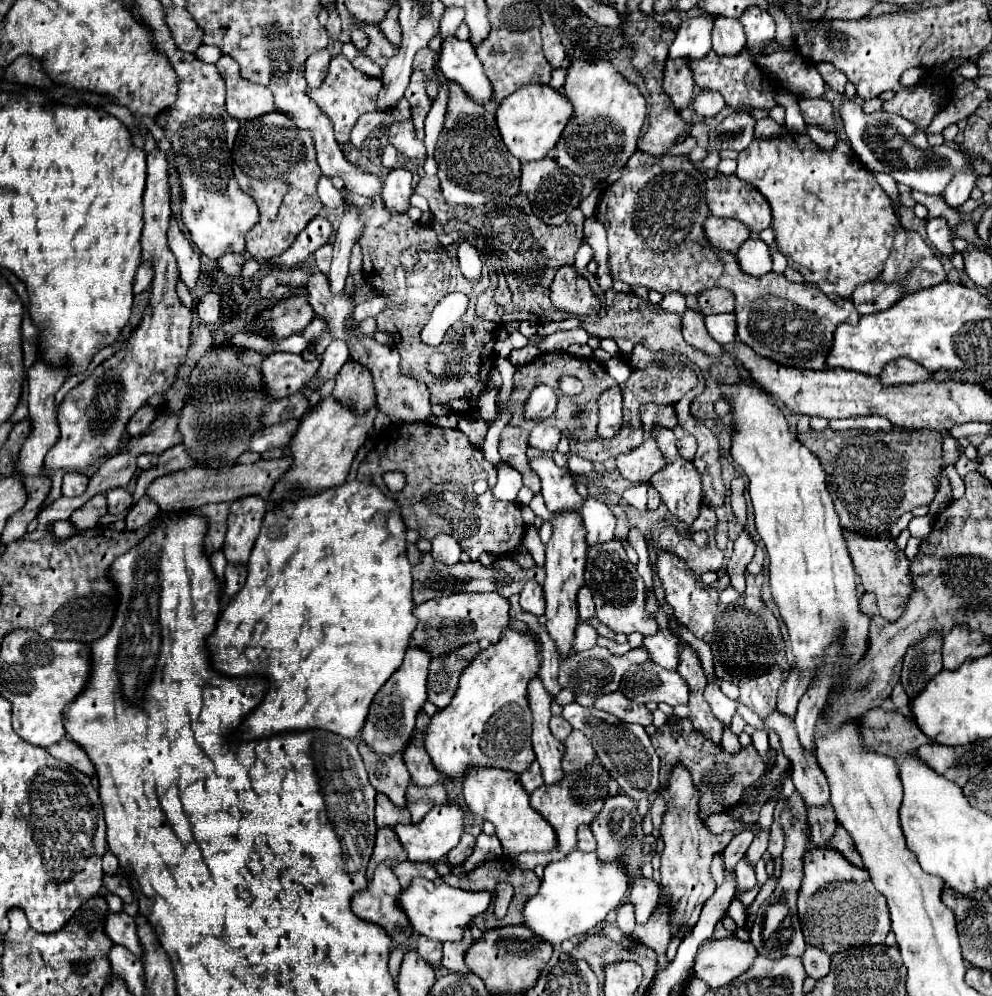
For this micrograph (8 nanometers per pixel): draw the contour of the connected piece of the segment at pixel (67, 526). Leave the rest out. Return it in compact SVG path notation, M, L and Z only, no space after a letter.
M57 521L55 523L55 535L57 537L71 537L71 535L75 535L77 533L77 529L75 529L75 525L71 523L71 521Z

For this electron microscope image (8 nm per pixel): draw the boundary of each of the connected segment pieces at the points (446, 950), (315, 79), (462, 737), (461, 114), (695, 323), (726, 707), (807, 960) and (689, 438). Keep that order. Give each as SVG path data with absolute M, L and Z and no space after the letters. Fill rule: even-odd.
M469 929L463 933L463 939L459 943L443 943L443 961L441 961L443 967L453 973L469 973L469 969L465 967L463 955L471 943L473 943L473 937Z
M317 51L311 55L311 59L307 59L307 67L305 67L305 79L309 83L309 87L319 87L327 75L327 67L329 67L329 51Z
M509 627L503 631L499 643L479 651L479 655L469 663L467 671L463 671L453 701L445 709L437 711L425 727L425 749L439 773L449 779L459 779L465 777L471 767L501 767L521 775L531 767L535 753L531 749L531 709L527 701L527 683L537 675L539 665L541 657L537 641L531 635L517 633ZM497 725L513 731L507 731L507 737L497 737Z
M449 81L447 115L435 145L435 159L443 199L451 205L481 205L487 203L487 195L519 193L521 165L503 145L499 129L495 127L495 115L483 105L471 101L455 81Z
M685 309L683 313L683 337L689 345L711 357L719 357L723 353L723 347L707 333L703 315L697 313L695 309Z
M719 681L709 683L705 687L705 701L711 705L713 715L721 721L721 723L731 723L733 715L735 715L735 701L731 701L729 697L725 697L719 689Z
M807 947L805 953L803 953L803 967L807 971L809 977L813 979L821 979L829 973L829 963L831 963L831 955L823 949L817 949L817 947Z
M685 435L677 441L677 449L679 449L679 455L683 455L683 459L693 459L695 453L697 453L697 441L693 435Z

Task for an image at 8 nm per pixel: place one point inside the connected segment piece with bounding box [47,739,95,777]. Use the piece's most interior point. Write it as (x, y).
(66, 750)

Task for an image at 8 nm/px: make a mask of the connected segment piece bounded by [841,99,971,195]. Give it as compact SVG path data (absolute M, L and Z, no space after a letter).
M845 99L841 105L841 117L851 149L859 155L859 159L869 169L883 171L891 175L897 183L907 185L909 189L927 195L943 195L947 183L955 177L955 173L971 169L967 157L961 151L953 149L951 145L931 147L923 131L919 131L911 121L895 113L875 111L871 115L865 115L855 101Z

